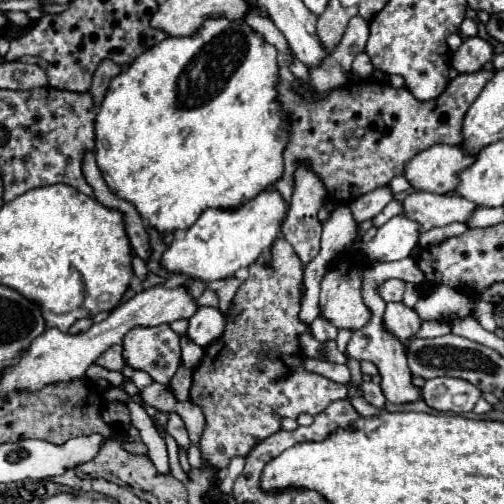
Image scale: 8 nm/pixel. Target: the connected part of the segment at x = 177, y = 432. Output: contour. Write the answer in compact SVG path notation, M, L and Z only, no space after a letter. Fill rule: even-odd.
M171 414L171 416L169 416L169 422L167 422L167 434L175 438L175 442L179 444L181 450L189 450L191 442L189 442L187 430L185 430L183 420L181 420L177 414Z

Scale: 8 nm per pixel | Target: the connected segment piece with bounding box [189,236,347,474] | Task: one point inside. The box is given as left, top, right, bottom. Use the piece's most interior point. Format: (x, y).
(248, 380)

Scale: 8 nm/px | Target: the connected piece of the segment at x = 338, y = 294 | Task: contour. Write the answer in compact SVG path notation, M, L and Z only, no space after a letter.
M345 252L339 254L335 264L329 268L321 282L321 316L331 320L337 328L349 328L349 330L359 330L371 320L371 310L363 302L361 286L363 286L363 272L367 268L367 260L357 256L355 252Z

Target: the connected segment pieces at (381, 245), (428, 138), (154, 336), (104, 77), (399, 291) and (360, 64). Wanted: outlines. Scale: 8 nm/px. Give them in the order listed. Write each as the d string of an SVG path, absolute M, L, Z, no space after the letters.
M405 214L393 216L377 230L377 236L371 242L357 244L356 252L365 256L370 263L375 260L403 260L419 244L419 230L419 222L407 218Z
M283 66L279 70L279 84L277 84L277 92L279 92L279 100L283 102L283 110L291 122L291 136L289 136L289 144L287 150L283 154L285 158L285 174L283 178L275 184L275 188L281 192L281 196L289 202L291 200L291 192L293 192L293 170L297 168L297 164L309 162L313 172L317 172L327 186L327 192L333 200L337 200L339 204L351 204L355 198L389 184L397 174L405 172L405 166L423 150L427 150L433 144L463 144L463 118L469 110L469 106L477 100L477 96L481 94L481 90L485 88L485 84L491 80L493 72L473 72L473 74L459 74L455 76L449 86L445 88L445 92L435 98L435 100L427 100L421 102L417 100L407 88L393 88L393 86L381 86L373 80L361 80L355 82L351 86L343 86L337 90L331 90L327 96L323 96L321 100L313 100L315 90L305 92L303 96L297 94L293 90L293 72Z
M159 324L153 328L137 326L133 328L125 340L123 340L123 354L127 360L127 366L145 370L155 382L159 384L169 384L175 372L181 366L181 348L179 348L179 334L173 332L167 324Z
M103 60L97 66L97 70L93 74L93 84L91 84L91 90L89 90L91 96L93 96L93 100L95 100L95 106L99 106L103 102L105 92L107 92L109 84L111 84L111 78L117 76L119 72L121 72L121 68L113 60Z
M389 278L379 286L379 296L385 302L399 302L403 298L403 290L405 290L405 282L397 280L397 278Z
M365 52L355 56L355 60L353 60L353 72L357 76L361 76L361 78L367 78L373 72L373 64L371 64L371 60L369 60L369 56Z

